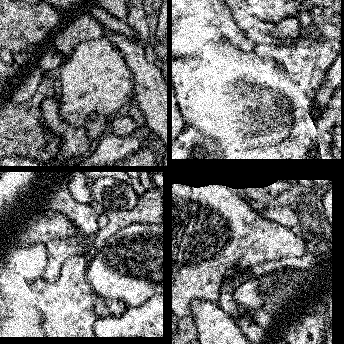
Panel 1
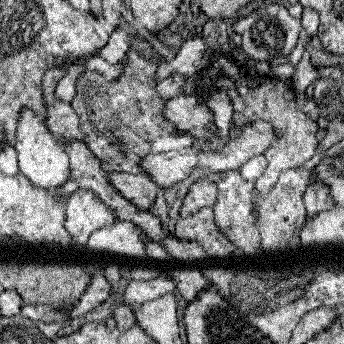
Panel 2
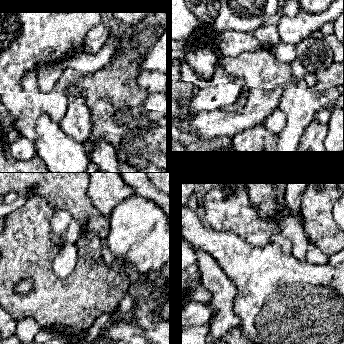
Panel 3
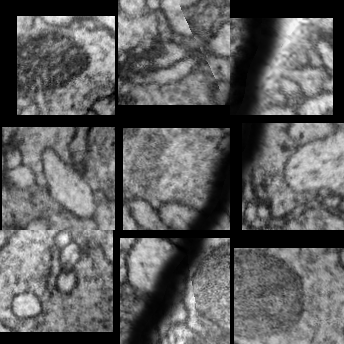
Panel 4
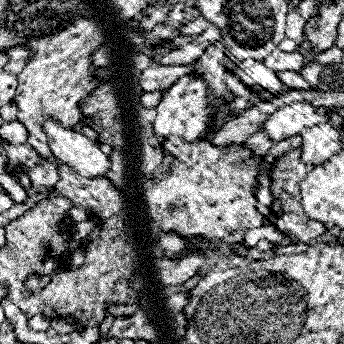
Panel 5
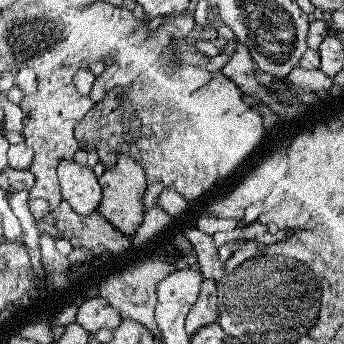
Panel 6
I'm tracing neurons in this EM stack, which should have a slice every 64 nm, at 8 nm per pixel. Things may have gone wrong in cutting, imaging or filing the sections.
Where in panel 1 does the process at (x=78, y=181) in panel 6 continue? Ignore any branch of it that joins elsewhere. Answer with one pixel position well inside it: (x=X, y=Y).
(x=217, y=334)

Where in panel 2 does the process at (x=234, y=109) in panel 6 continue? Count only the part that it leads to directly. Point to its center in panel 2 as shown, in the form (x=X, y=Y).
(x=164, y=144)

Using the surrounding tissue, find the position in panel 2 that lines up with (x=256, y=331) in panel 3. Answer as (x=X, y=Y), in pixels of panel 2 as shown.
(x=228, y=297)

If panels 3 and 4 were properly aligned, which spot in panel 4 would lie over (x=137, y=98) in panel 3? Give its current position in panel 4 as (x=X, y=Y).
(x=207, y=135)

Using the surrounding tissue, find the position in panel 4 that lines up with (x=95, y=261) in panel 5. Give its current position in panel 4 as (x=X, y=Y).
(x=84, y=288)

